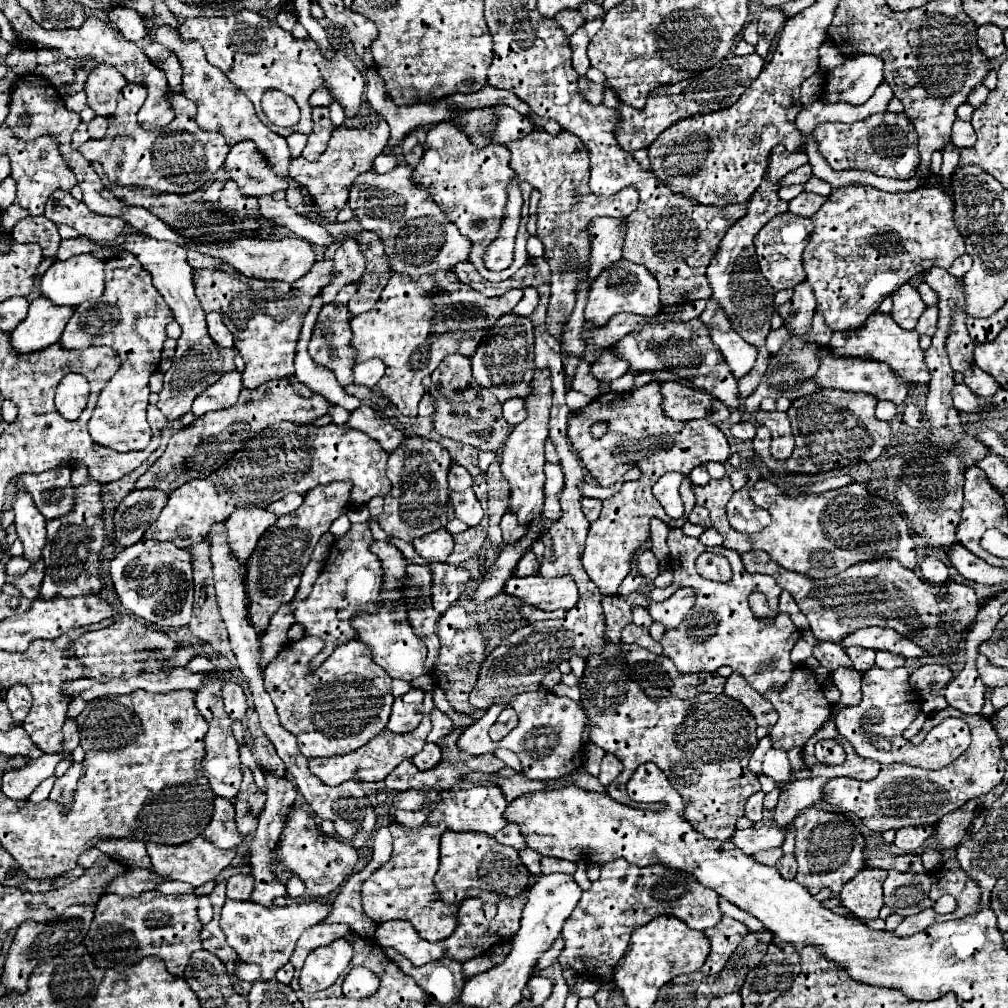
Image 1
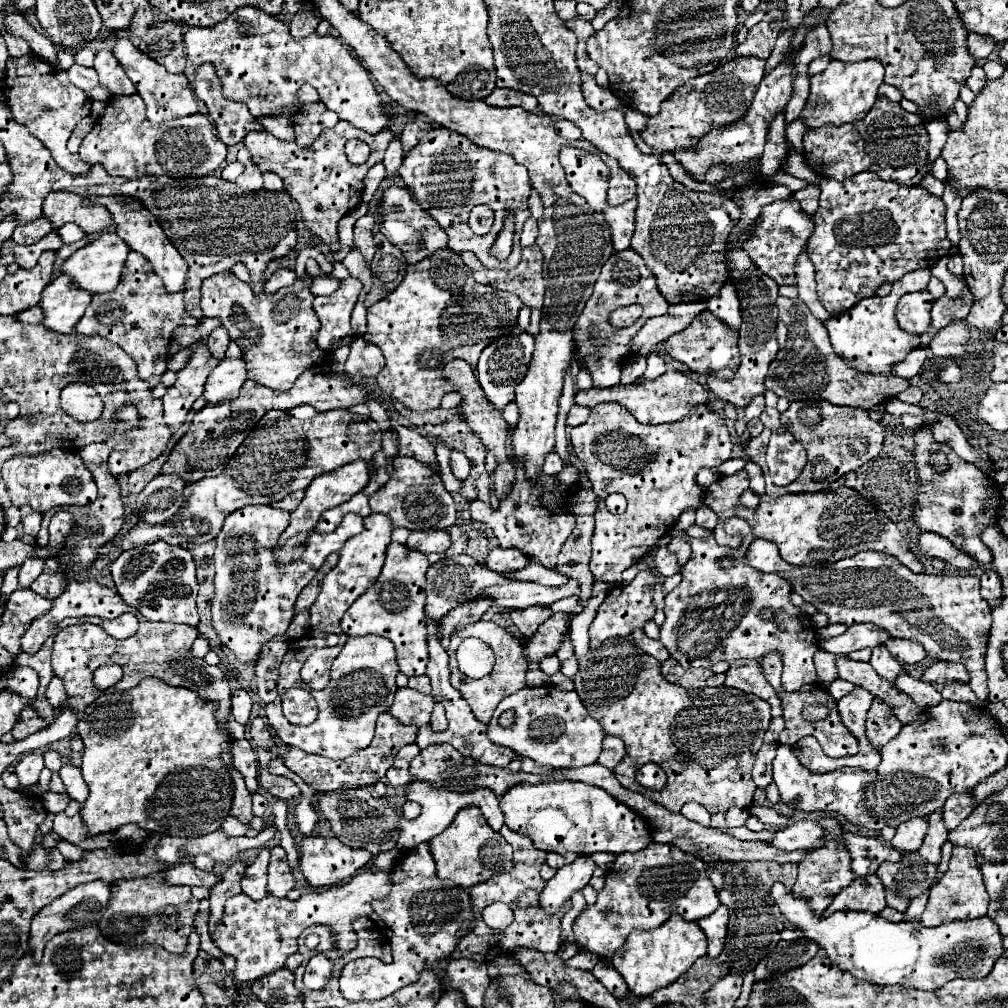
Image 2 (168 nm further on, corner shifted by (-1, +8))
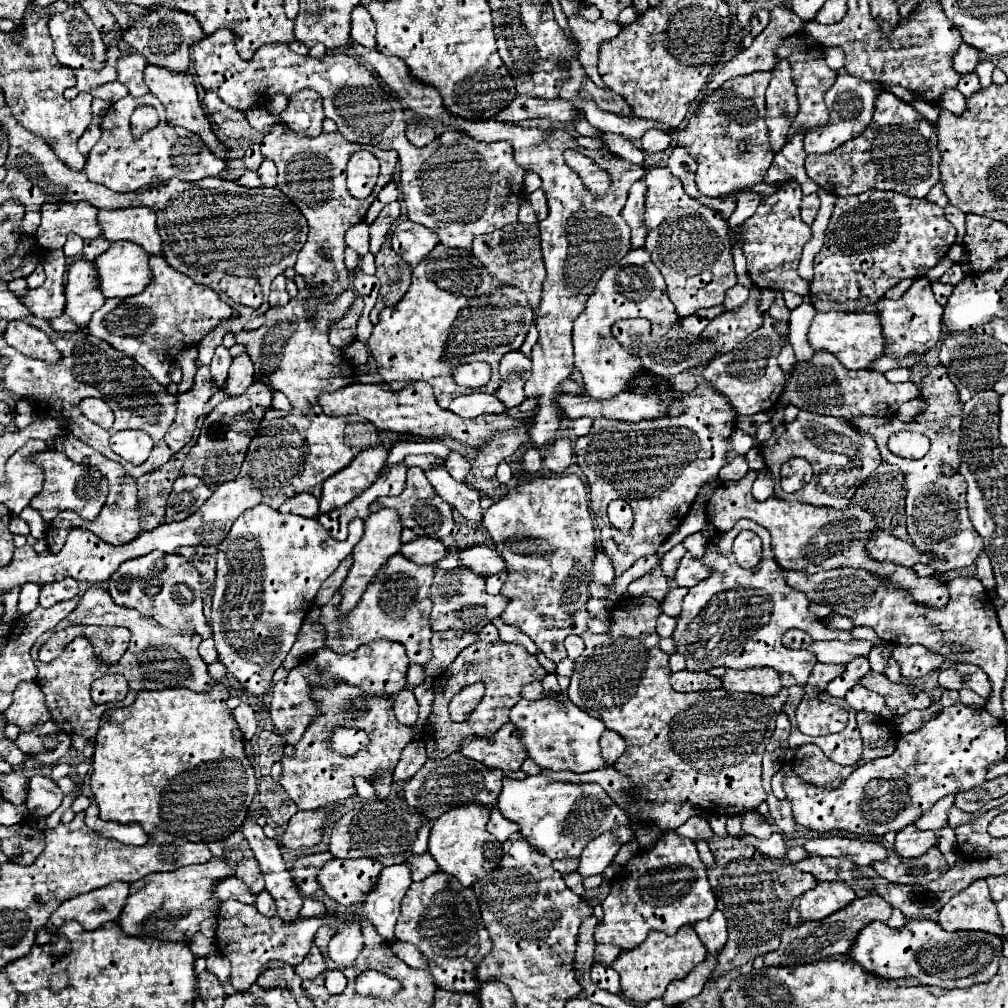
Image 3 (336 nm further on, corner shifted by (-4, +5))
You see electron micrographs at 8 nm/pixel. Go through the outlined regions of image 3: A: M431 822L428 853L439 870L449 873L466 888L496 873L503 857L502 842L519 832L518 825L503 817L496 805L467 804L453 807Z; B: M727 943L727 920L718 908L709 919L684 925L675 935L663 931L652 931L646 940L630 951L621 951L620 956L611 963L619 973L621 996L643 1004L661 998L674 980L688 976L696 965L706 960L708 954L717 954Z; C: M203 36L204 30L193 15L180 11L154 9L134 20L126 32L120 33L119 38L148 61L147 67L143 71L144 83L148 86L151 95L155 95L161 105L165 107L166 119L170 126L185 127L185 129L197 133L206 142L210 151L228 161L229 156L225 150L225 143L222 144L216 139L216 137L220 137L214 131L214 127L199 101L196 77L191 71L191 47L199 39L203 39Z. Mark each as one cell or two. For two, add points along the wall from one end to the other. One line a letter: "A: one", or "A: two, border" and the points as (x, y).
A: two, border (489, 806), (486, 829), (501, 842)
B: two, border (693, 925), (695, 933), (708, 953)
C: two, border (148, 64), (163, 66), (172, 71), (190, 71)

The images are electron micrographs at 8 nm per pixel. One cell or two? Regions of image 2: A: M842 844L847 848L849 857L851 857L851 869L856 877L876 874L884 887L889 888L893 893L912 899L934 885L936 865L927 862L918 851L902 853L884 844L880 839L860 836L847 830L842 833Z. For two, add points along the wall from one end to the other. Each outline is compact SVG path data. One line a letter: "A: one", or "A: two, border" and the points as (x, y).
A: two, border (903, 853), (897, 861), (883, 861), (876, 869), (876, 873)

